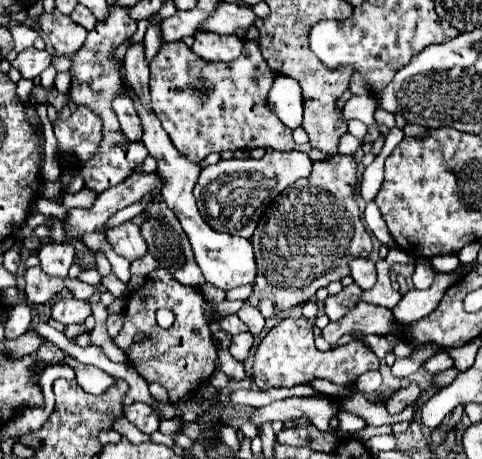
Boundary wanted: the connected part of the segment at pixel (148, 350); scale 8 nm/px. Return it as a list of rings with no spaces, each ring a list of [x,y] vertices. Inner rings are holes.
[[[156,270],[146,276],[146,284],[130,294],[124,306],[124,326],[114,338],[114,344],[128,356],[130,366],[148,382],[158,382],[168,390],[170,404],[180,404],[192,396],[198,386],[206,384],[216,370],[218,348],[210,332],[210,320],[204,314],[204,296],[192,286],[184,286],[168,274],[168,270]],[[158,308],[170,308],[176,314],[176,322],[170,330],[162,330],[156,324]],[[136,334],[146,334],[146,342],[134,342]]]

